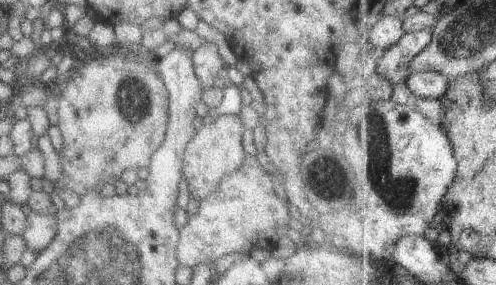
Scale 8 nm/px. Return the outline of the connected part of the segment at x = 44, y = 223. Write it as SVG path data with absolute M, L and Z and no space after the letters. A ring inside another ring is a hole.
M28 212L21 234L26 248L30 248L37 255L56 234L55 217L42 213Z

